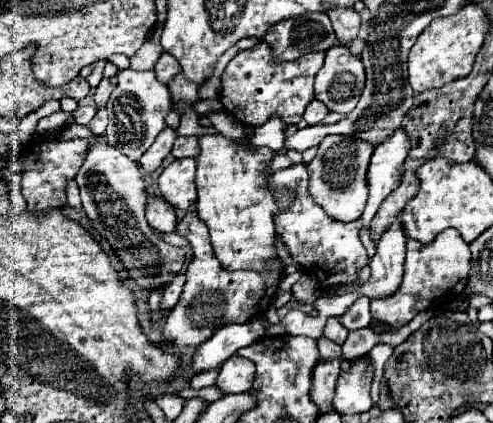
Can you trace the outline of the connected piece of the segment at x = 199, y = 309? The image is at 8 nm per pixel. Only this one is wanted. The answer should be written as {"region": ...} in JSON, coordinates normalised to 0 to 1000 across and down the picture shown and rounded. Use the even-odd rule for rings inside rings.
{"region":[[[381,499],[365,518],[357,551],[381,565],[389,584],[389,612],[377,636],[373,688],[329,778],[337,806],[357,816],[406,816],[430,797],[446,768],[495,764],[519,745],[531,745],[548,726],[572,655],[572,622],[564,612],[552,612],[540,641],[458,641],[436,608],[422,560],[422,537],[414,522],[406,522],[398,499]]]}

